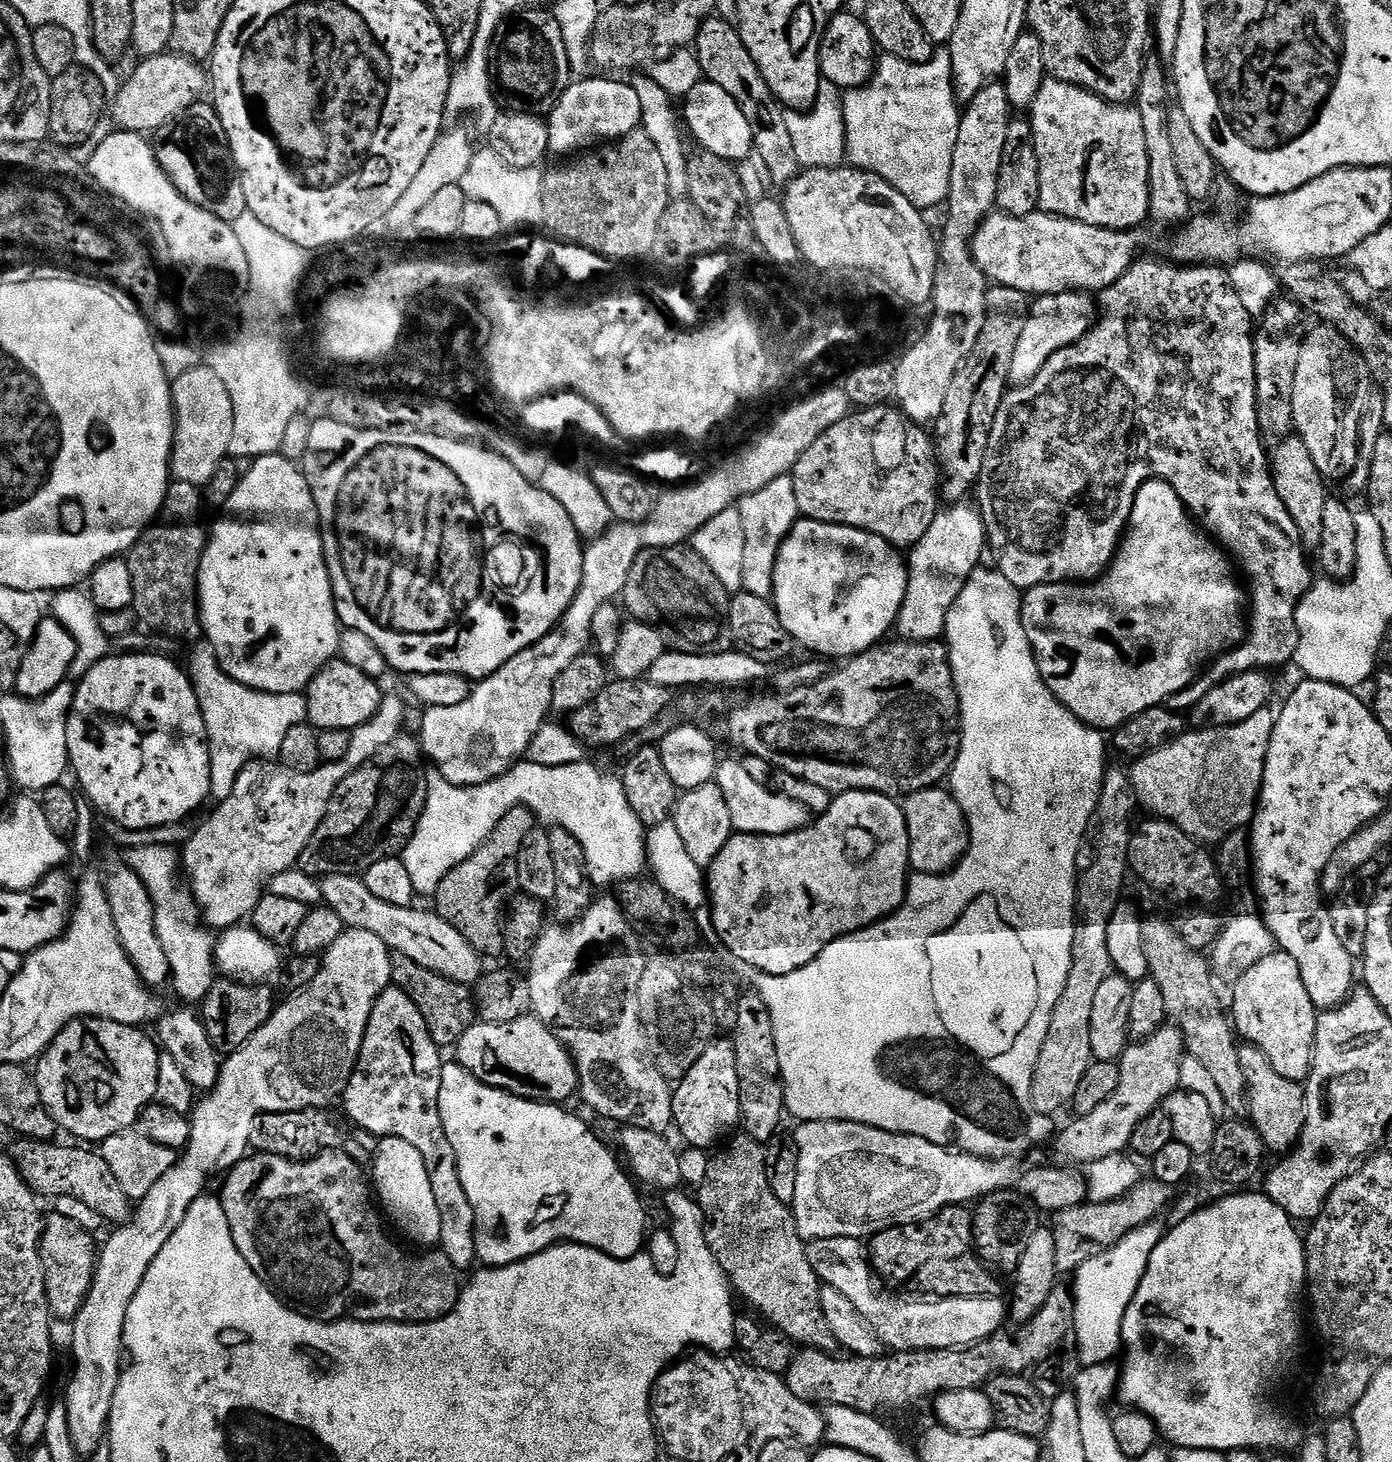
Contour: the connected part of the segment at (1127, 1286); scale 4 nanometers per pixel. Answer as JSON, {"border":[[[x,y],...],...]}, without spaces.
{"border":[[[1160,1222],[1142,1226],[1126,1234],[1118,1246],[1098,1254],[1098,1258],[1090,1258],[1090,1262],[1076,1269],[1076,1285],[1071,1285],[1070,1291],[1076,1302],[1074,1340],[1076,1336],[1076,1352],[1080,1355],[1081,1365],[1107,1363],[1115,1352],[1117,1355],[1121,1351],[1120,1327],[1124,1315],[1146,1274],[1150,1254],[1154,1254],[1154,1246],[1158,1246],[1165,1231],[1165,1225]]]}

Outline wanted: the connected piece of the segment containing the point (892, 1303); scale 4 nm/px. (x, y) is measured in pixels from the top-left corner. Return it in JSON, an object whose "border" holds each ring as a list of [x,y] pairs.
{"border":[[[822,1238],[807,1245],[810,1266],[814,1266],[816,1277],[827,1287],[846,1294],[854,1302],[861,1318],[872,1327],[873,1334],[880,1339],[885,1349],[897,1352],[917,1352],[927,1348],[964,1348],[968,1344],[977,1344],[979,1340],[990,1338],[1005,1327],[1006,1304],[1003,1299],[994,1296],[946,1296],[943,1298],[916,1298],[920,1300],[903,1300],[903,1295],[893,1294],[874,1275],[870,1263],[870,1252],[864,1240],[854,1238]]]}

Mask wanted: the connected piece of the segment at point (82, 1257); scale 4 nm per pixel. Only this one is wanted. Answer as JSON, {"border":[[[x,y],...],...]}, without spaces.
{"border":[[[55,1211],[47,1217],[44,1237],[40,1239],[40,1253],[46,1274],[50,1310],[57,1321],[75,1320],[85,1298],[88,1297],[88,1292],[92,1289],[92,1279],[98,1261],[98,1244],[92,1240],[95,1240],[93,1233],[82,1230],[82,1226],[70,1222],[70,1218],[62,1218],[62,1214]]]}

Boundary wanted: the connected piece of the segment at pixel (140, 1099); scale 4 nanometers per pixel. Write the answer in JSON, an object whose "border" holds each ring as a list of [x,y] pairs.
{"border":[[[81,1018],[79,1020],[71,1020],[54,1038],[52,1045],[44,1051],[43,1056],[40,1057],[38,1063],[34,1068],[34,1079],[42,1102],[46,1106],[49,1114],[56,1119],[57,1125],[61,1129],[64,1128],[72,1136],[77,1136],[77,1141],[80,1142],[99,1142],[110,1138],[119,1132],[126,1132],[137,1127],[142,1110],[150,1103],[156,1100],[156,1091],[158,1090],[158,1070],[160,1069],[160,1053],[161,1049],[158,1047],[157,1041],[152,1040],[147,1036],[145,1029],[140,1026],[133,1026],[130,1024],[119,1024],[113,1020],[98,1020],[95,1018]]]}

